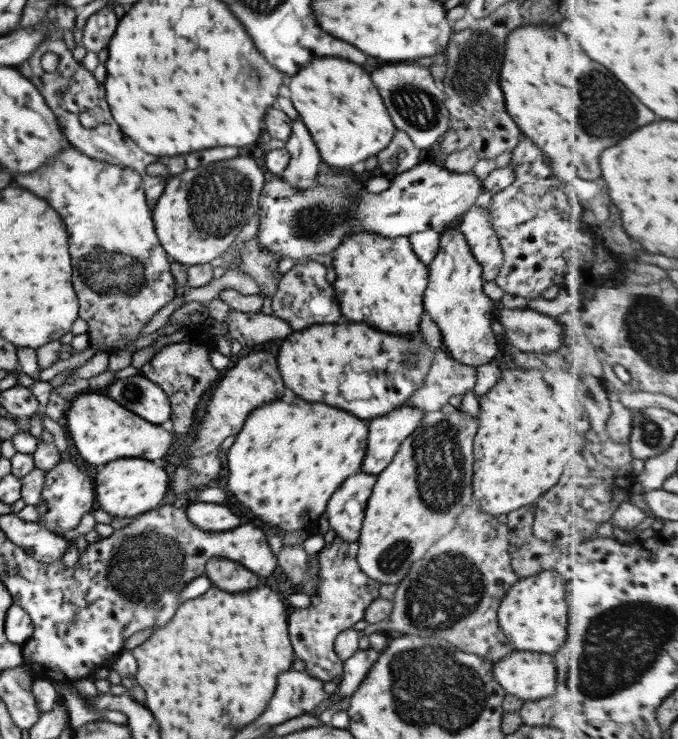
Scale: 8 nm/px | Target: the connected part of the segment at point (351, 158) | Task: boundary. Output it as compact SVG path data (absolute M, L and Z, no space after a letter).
M317 58L289 78L287 90L293 108L317 146L321 163L329 167L360 168L365 158L375 156L389 144L396 130L369 74L347 60Z

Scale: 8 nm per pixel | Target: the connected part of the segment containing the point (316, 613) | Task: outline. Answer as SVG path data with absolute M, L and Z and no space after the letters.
M335 535L331 542L323 545L316 553L317 555L317 581L313 585L313 594L309 596L311 604L306 608L293 608L287 616L287 632L291 640L294 656L305 663L304 671L313 678L322 682L330 681L337 675L342 674L342 660L335 654L333 643L339 632L347 630L355 622L363 618L364 610L378 597L378 588L380 583L370 579L361 572L356 561L357 541L344 541L340 536Z

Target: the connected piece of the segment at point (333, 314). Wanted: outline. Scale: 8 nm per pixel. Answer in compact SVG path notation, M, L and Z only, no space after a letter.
M314 261L304 262L300 265L293 266L287 270L281 278L278 279L277 288L273 297L271 297L271 311L274 317L285 321L292 331L298 331L307 328L309 324L341 324L343 315L339 314L337 302L333 293L332 285L325 279L326 268L323 264Z

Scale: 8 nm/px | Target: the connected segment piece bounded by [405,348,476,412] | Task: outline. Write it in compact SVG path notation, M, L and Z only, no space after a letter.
M443 348L437 349L421 386L405 402L405 405L437 411L449 396L465 394L475 384L475 368L463 366L447 355Z

